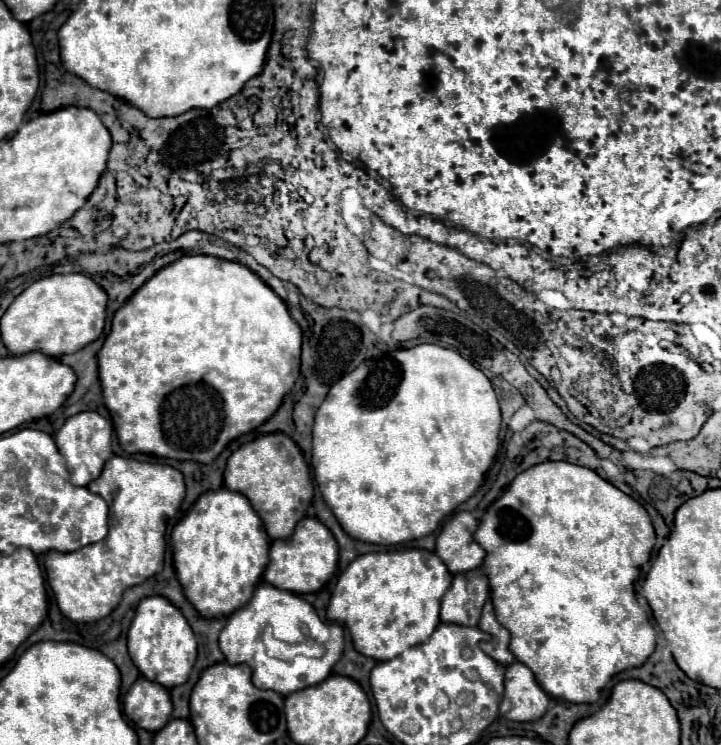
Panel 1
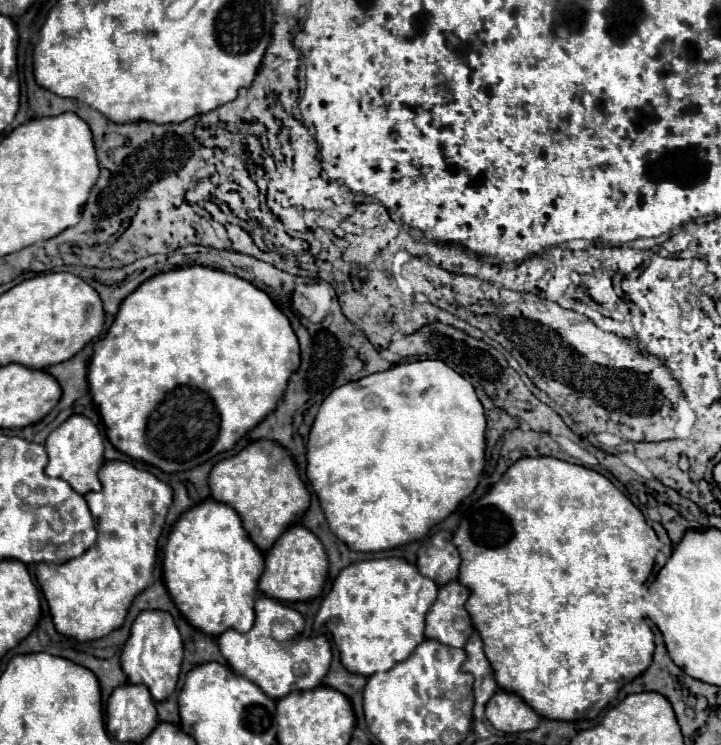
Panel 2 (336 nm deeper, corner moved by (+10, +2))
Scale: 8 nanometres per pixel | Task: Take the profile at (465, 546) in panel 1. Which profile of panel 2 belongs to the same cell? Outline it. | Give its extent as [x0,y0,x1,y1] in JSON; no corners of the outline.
[416,532,460,586]

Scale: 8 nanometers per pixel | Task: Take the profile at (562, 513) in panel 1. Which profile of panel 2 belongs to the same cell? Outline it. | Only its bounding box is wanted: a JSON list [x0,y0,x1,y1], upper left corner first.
[452,458,660,722]

